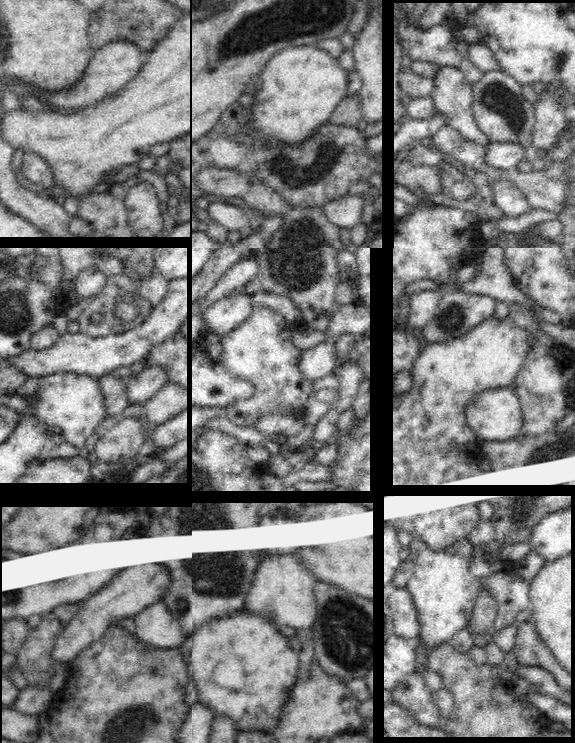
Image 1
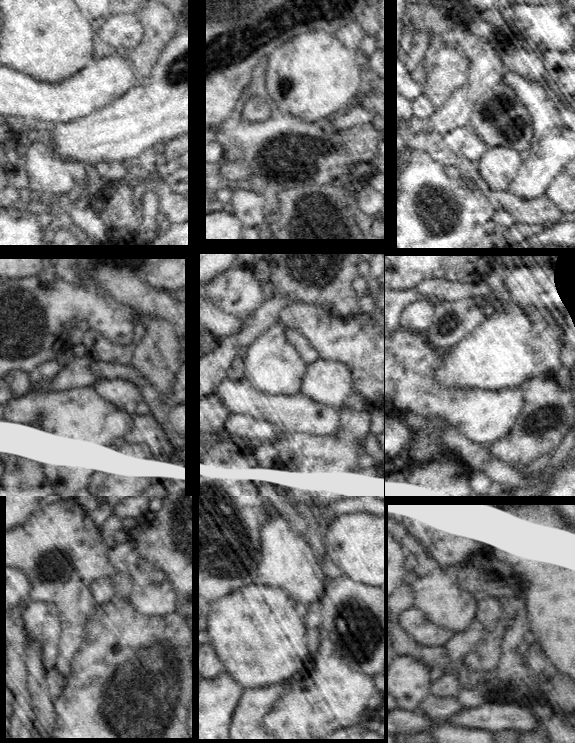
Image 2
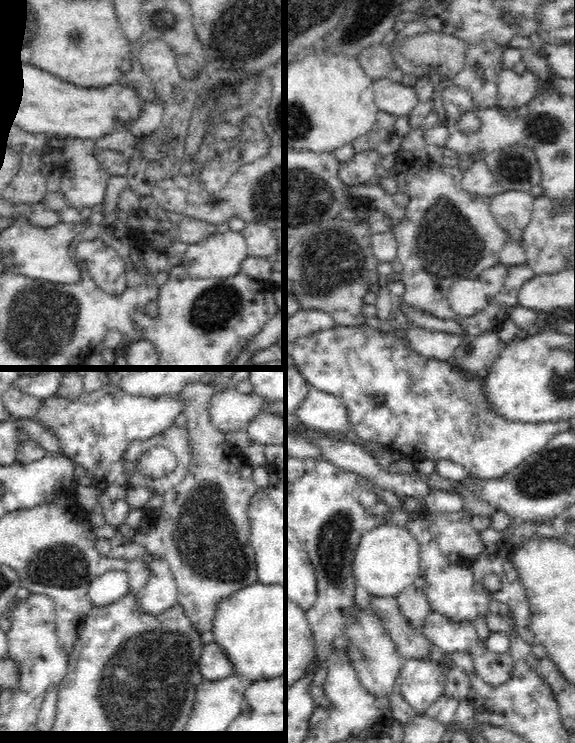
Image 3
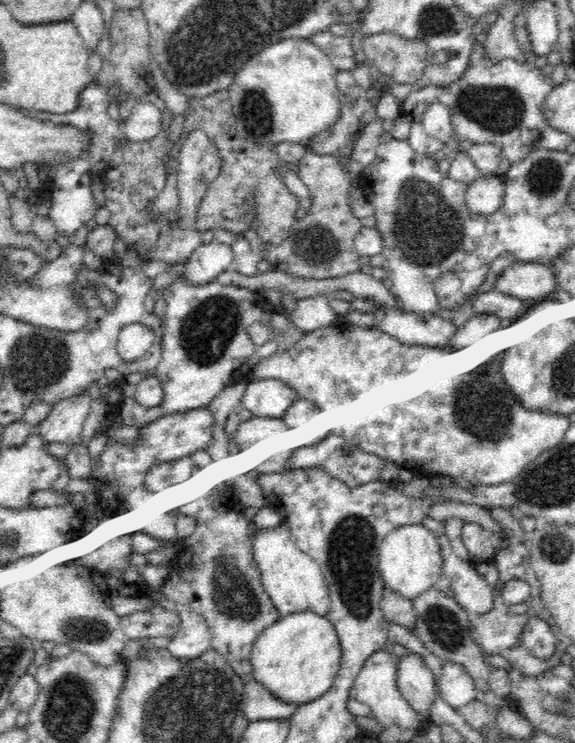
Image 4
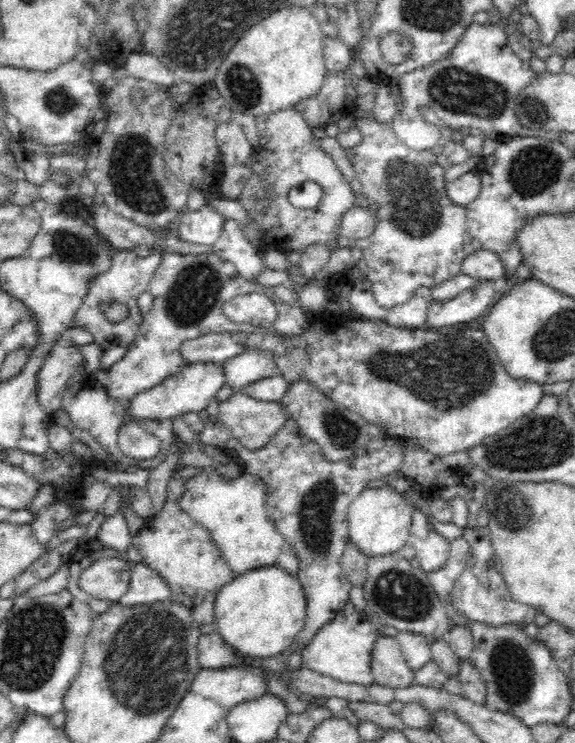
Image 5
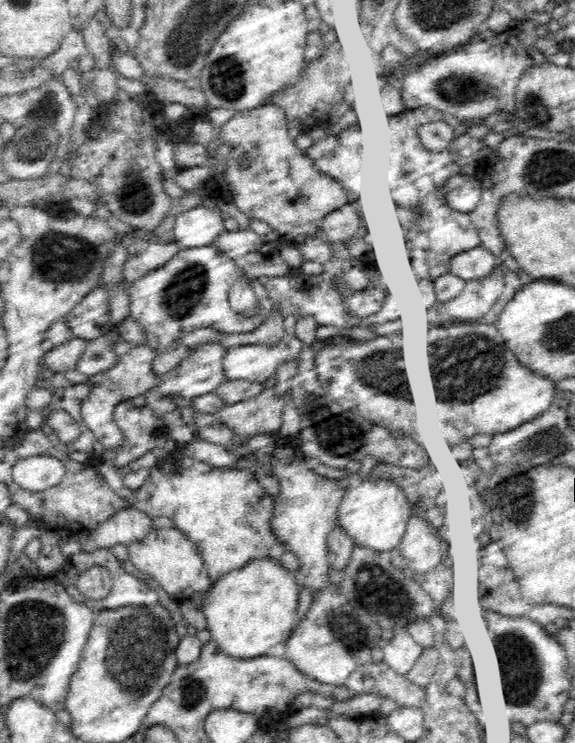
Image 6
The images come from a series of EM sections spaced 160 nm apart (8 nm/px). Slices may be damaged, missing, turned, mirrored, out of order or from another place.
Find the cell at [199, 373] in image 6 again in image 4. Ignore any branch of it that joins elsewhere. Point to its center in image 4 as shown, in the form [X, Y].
[119, 480]

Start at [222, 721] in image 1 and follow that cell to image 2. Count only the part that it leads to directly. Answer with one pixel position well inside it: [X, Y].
[248, 732]

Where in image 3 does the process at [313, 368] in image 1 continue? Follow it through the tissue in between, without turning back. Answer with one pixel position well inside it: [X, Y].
[321, 411]

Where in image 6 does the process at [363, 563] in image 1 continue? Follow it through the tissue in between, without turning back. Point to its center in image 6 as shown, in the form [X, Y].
[375, 512]

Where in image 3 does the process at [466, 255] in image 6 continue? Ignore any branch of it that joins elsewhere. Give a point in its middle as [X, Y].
[567, 290]

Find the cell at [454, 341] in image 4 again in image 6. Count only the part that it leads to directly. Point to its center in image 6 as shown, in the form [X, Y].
[478, 297]

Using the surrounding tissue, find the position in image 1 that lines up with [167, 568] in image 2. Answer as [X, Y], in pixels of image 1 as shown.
[166, 593]

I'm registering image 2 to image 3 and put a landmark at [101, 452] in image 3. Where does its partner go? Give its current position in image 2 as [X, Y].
[76, 477]

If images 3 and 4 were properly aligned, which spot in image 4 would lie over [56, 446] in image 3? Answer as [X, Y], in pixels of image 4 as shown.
[66, 490]

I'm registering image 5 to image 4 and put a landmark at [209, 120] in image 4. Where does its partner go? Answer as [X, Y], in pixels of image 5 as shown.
[205, 99]

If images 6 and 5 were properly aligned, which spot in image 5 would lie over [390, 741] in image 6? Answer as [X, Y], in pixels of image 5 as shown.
[402, 739]

